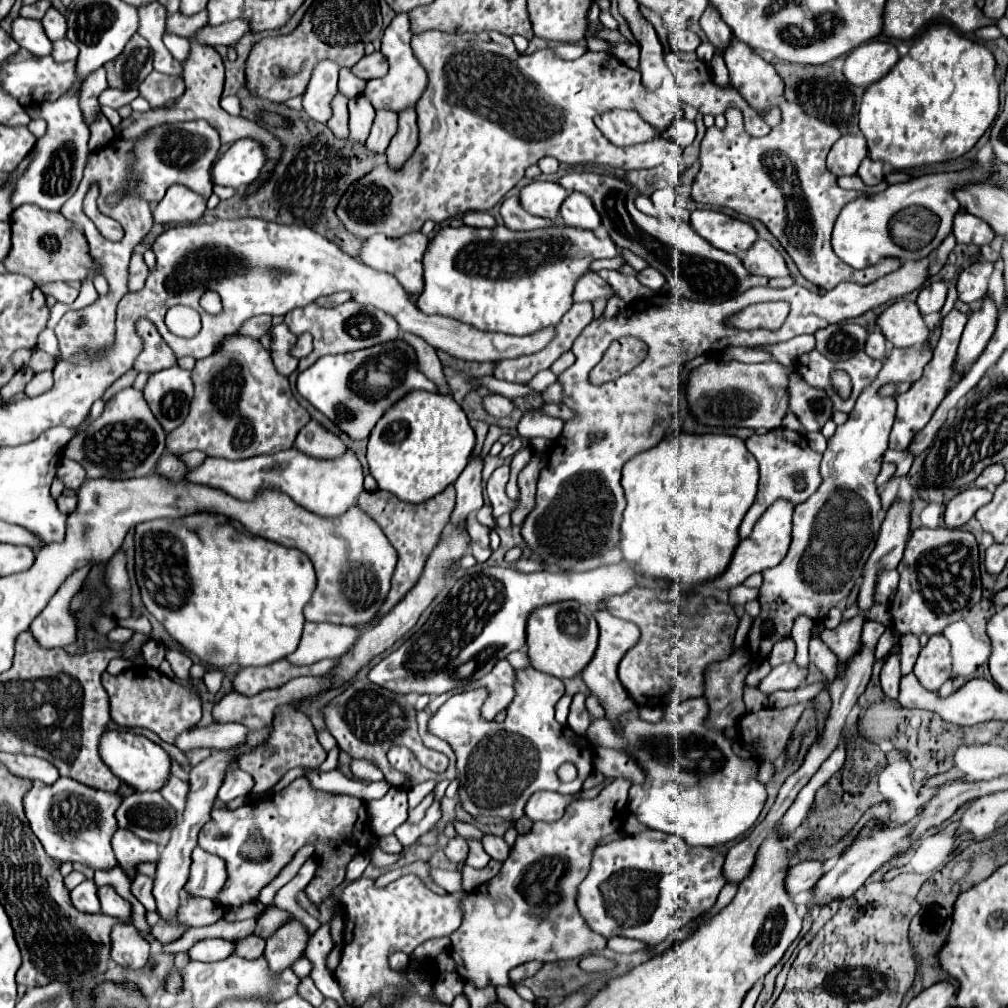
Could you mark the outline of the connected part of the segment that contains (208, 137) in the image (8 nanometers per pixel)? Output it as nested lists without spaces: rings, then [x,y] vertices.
[[[201,119],[191,123],[153,127],[135,147],[137,163],[133,165],[133,171],[139,177],[139,185],[135,193],[151,203],[159,203],[171,185],[185,185],[191,191],[209,199],[213,193],[209,169],[217,159],[219,147],[221,147],[219,133],[207,121]]]

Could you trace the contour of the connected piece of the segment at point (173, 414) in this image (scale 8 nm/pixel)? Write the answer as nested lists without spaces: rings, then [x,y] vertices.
[[[171,367],[149,375],[143,387],[143,397],[165,433],[173,431],[185,421],[189,413],[189,405],[193,399],[191,371]]]

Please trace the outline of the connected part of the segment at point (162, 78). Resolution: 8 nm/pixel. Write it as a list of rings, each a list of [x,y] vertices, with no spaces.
[[[151,71],[151,75],[147,75],[145,81],[139,85],[139,93],[151,107],[161,107],[169,99],[181,97],[185,93],[185,83],[181,77]]]

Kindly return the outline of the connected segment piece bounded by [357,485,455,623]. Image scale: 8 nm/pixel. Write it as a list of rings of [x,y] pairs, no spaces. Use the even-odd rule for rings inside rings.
[[[449,485],[443,493],[431,497],[429,501],[417,503],[417,505],[399,501],[389,491],[373,491],[373,493],[363,491],[359,495],[359,501],[357,503],[359,503],[359,507],[371,519],[375,519],[381,525],[383,533],[387,535],[389,543],[395,547],[395,551],[399,555],[399,561],[397,561],[397,567],[395,567],[395,573],[393,573],[393,579],[391,579],[391,591],[389,591],[383,607],[379,609],[379,615],[373,619],[373,623],[375,623],[379,617],[383,617],[385,613],[389,613],[407,595],[407,591],[417,583],[417,579],[419,579],[419,575],[421,575],[421,571],[425,567],[425,561],[427,561],[429,553],[437,545],[441,531],[449,523],[451,511],[455,507],[455,487]]]

